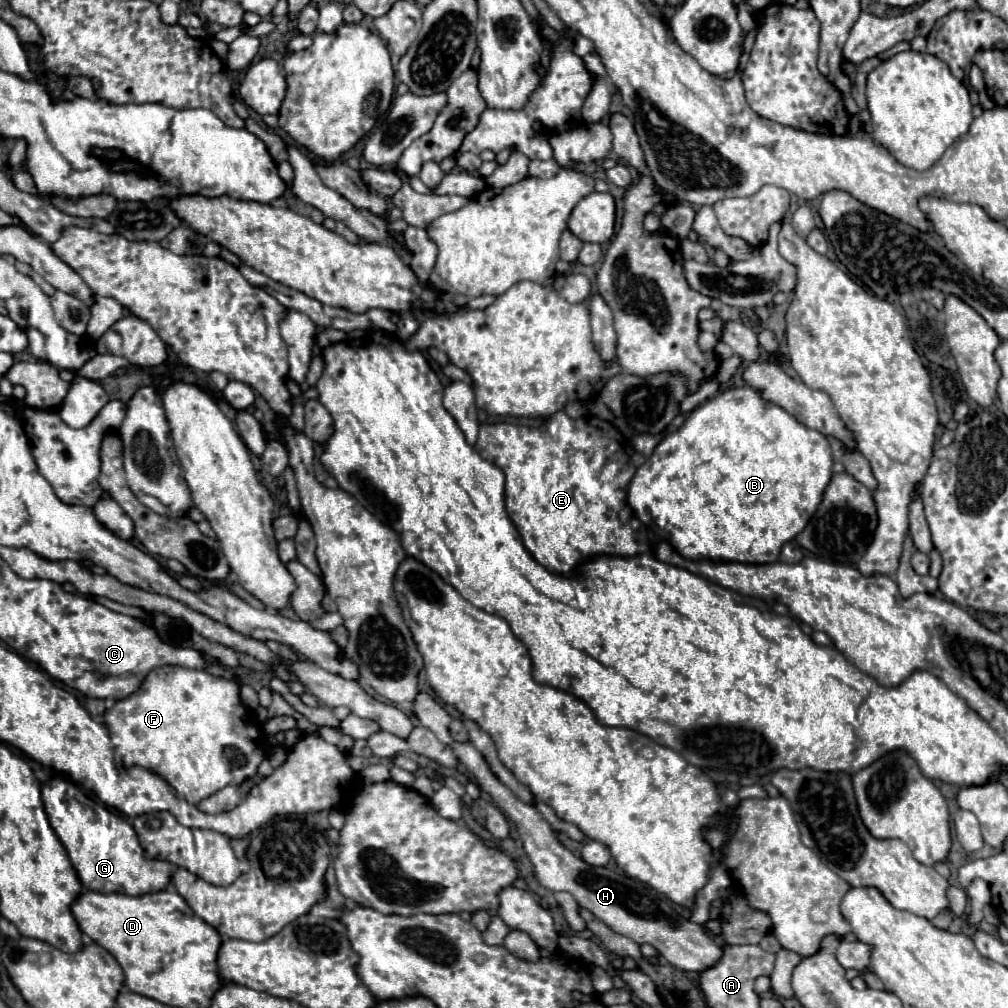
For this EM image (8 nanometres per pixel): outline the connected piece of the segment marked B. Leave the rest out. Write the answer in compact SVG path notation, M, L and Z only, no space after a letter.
M730 387L722 393L718 393L716 397L700 403L684 421L684 425L674 431L668 433L662 439L662 457L658 453L654 453L642 467L638 467L632 483L630 483L630 491L628 491L628 505L634 509L636 517L644 523L644 525L652 525L654 531L660 533L662 539L666 539L682 557L692 559L692 561L700 561L700 559L714 559L714 561L740 561L740 563L774 563L778 561L780 549L786 541L794 539L810 521L810 517L816 513L820 501L822 501L822 493L830 483L832 477L832 465L834 465L834 457L832 457L832 449L828 439L814 431L804 427L796 417L788 415L782 407L778 407L772 401L762 399L758 389L750 389L746 387Z

